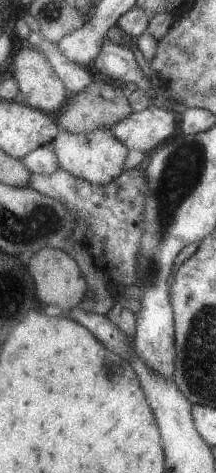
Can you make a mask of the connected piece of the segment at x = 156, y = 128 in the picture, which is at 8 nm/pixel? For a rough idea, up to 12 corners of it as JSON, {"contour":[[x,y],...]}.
{"contour":[[151,104],[111,128],[150,154],[175,134],[174,110]]}

